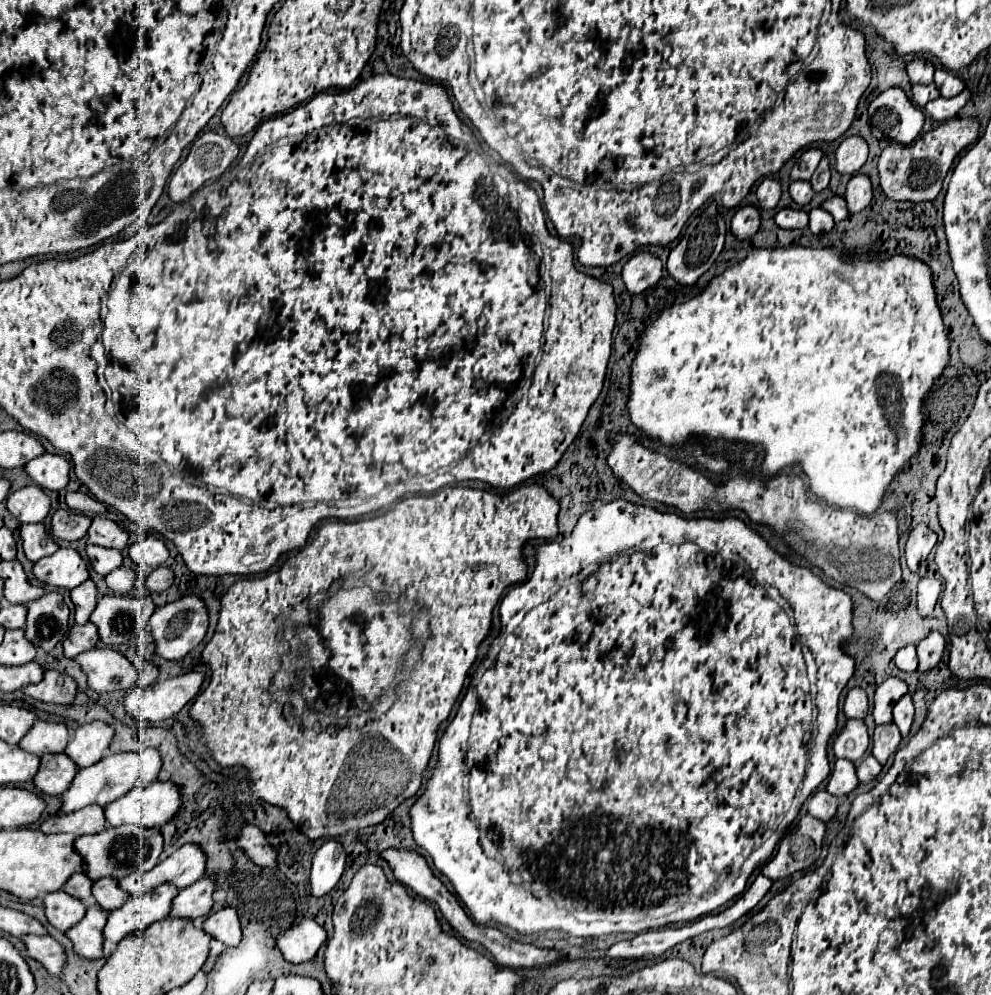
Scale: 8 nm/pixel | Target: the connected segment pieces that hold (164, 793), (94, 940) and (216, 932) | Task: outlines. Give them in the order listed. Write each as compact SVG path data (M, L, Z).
M154 781L144 789L134 787L124 797L120 797L120 799L116 799L104 807L106 827L138 825L144 829L160 829L164 823L168 823L178 813L178 805L182 805L182 795L178 795L178 787L174 787L174 783Z
M88 905L84 919L66 931L66 937L80 957L90 961L102 957L102 925L106 925L106 919L108 915L102 915L98 907Z
M230 907L210 913L202 923L202 929L212 937L222 941L226 947L236 947L242 939L242 929L238 923L238 913Z

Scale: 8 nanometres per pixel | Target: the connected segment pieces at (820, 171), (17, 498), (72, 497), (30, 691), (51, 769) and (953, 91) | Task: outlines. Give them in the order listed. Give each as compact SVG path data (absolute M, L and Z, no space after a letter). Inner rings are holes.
M824 155L818 169L814 171L814 175L810 179L810 185L812 185L814 193L820 193L822 189L828 187L828 181L830 181L830 165L828 165L828 157Z
M28 485L8 495L6 507L18 523L42 523L48 515L50 499L40 487Z
M66 493L66 505L82 515L104 515L104 503L84 495L84 493Z
M46 671L44 679L36 685L26 685L22 689L26 695L34 697L36 701L56 703L56 705L70 705L76 695L76 683L58 671Z
M62 753L42 755L38 775L34 777L34 785L46 795L62 795L76 771L78 769L74 767L74 763L70 763L70 759L66 759L66 755Z
M936 69L934 83L940 89L942 97L954 97L964 89L964 81L960 77L952 75L950 71L944 71L944 69Z

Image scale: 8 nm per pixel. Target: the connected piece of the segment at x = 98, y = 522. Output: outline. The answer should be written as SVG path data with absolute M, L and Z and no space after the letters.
M106 517L92 519L92 525L88 529L88 543L122 551L126 547L126 541L128 541L128 533L122 531L114 521Z

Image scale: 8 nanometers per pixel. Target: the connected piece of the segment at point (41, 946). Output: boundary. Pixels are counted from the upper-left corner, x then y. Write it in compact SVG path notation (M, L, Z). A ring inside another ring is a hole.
M22 935L20 941L26 947L28 957L38 961L48 973L58 975L62 971L66 959L64 949L50 935Z

